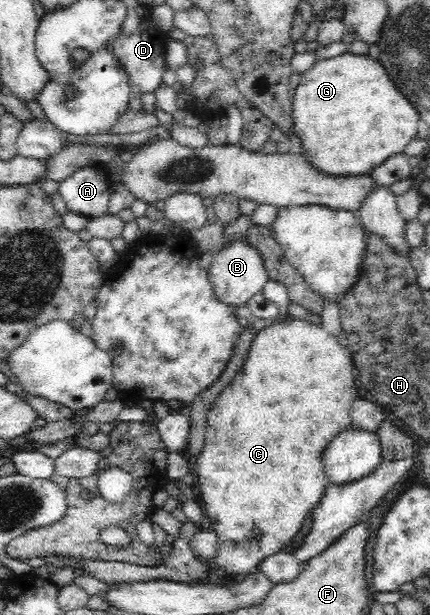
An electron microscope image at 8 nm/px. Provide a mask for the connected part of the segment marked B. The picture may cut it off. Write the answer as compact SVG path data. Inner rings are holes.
M245 239L224 245L220 251L213 254L211 264L207 270L207 275L212 283L215 298L234 308L246 303L256 293L262 292L262 288L269 281L260 253L250 247Z

